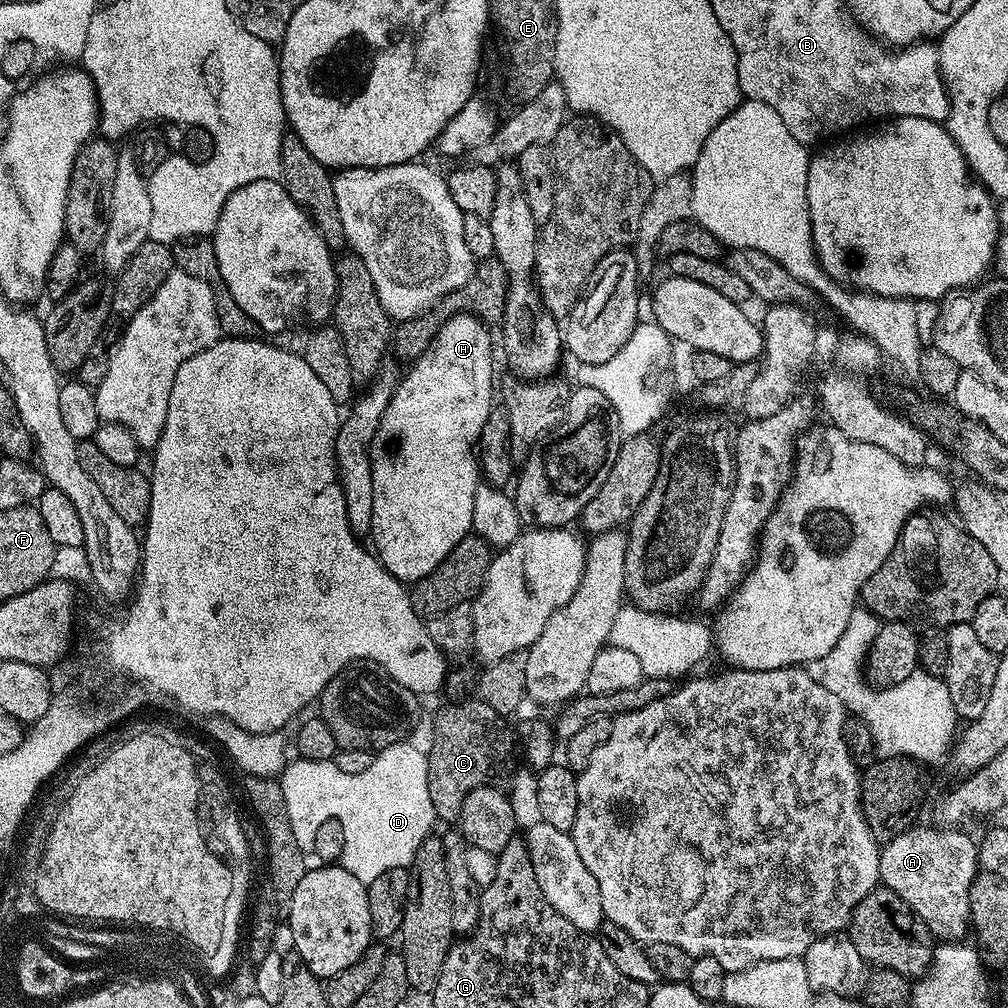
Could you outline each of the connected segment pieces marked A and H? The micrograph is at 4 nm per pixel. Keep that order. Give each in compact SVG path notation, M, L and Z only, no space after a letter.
M952 826L936 828L907 828L898 838L883 845L880 850L880 884L894 890L906 906L922 922L928 924L933 937L944 942L956 942L970 928L972 899L970 890L976 877L975 839Z
M457 314L449 318L438 330L434 342L411 365L408 373L403 373L402 379L397 383L396 392L390 398L386 410L382 414L382 422L378 422L378 430L372 439L370 446L370 466L374 478L374 522L370 539L371 547L375 555L380 557L380 563L384 565L390 575L402 582L415 582L426 578L430 570L438 567L450 554L458 542L472 532L472 515L474 514L474 490L482 483L482 473L478 467L478 445L482 426L486 426L486 418L492 412L492 336L487 332L485 321L475 314Z

